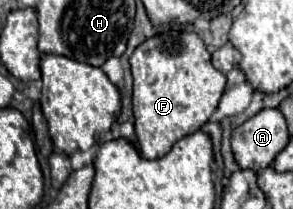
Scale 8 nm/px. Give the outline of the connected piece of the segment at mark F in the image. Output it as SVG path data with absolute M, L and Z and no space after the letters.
M197 33L155 35L137 47L129 61L139 149L145 159L159 159L179 139L193 135L209 121L225 91L225 75L211 65L211 55Z

